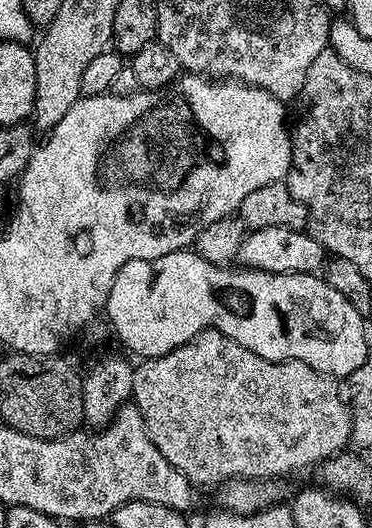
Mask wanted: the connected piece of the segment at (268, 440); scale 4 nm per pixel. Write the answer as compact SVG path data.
M202 330L186 344L171 350L169 354L163 354L157 358L145 358L139 365L132 371L131 401L140 409L142 420L146 424L146 432L154 448L158 448L158 452L162 452L162 456L166 456L168 463L178 472L182 472L182 476L186 476L193 487L212 486L211 488L216 488L220 483L228 482L231 478L255 478L257 480L284 478L287 474L296 474L299 470L306 469L307 466L319 467L320 463L327 458L333 458L335 454L341 453L347 447L344 445L349 445L352 436L352 412L348 409L346 394L341 383L331 374L320 374L314 368L298 360L289 362L266 360L262 356L254 356L250 348L242 348L242 344L238 344L233 338L222 332Z

